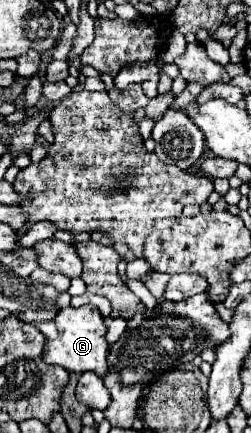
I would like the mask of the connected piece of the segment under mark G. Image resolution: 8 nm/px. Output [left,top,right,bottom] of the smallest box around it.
[43,306,109,376]

